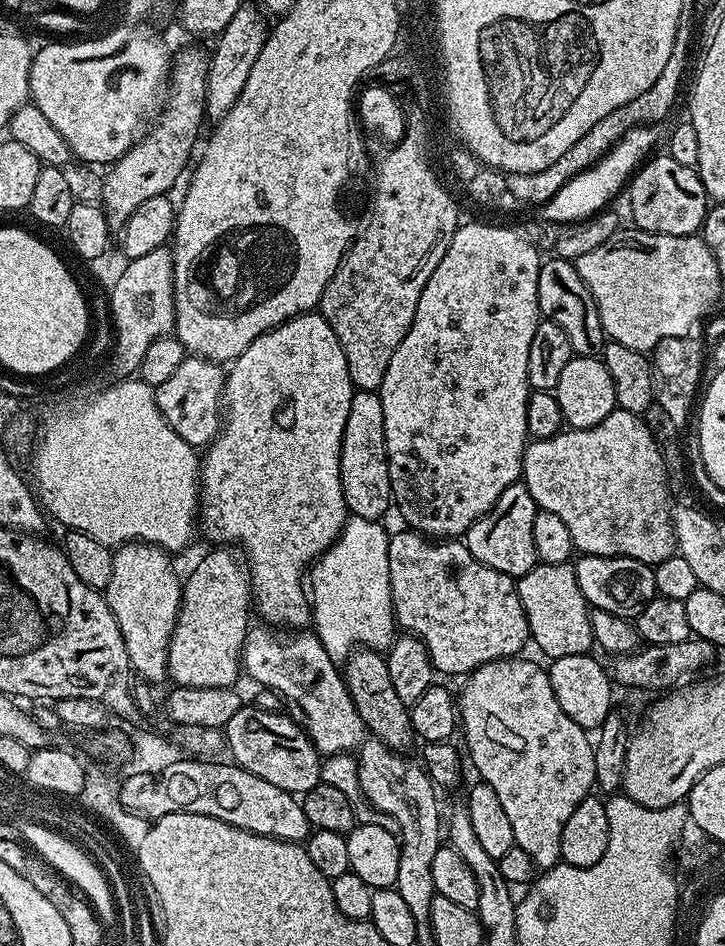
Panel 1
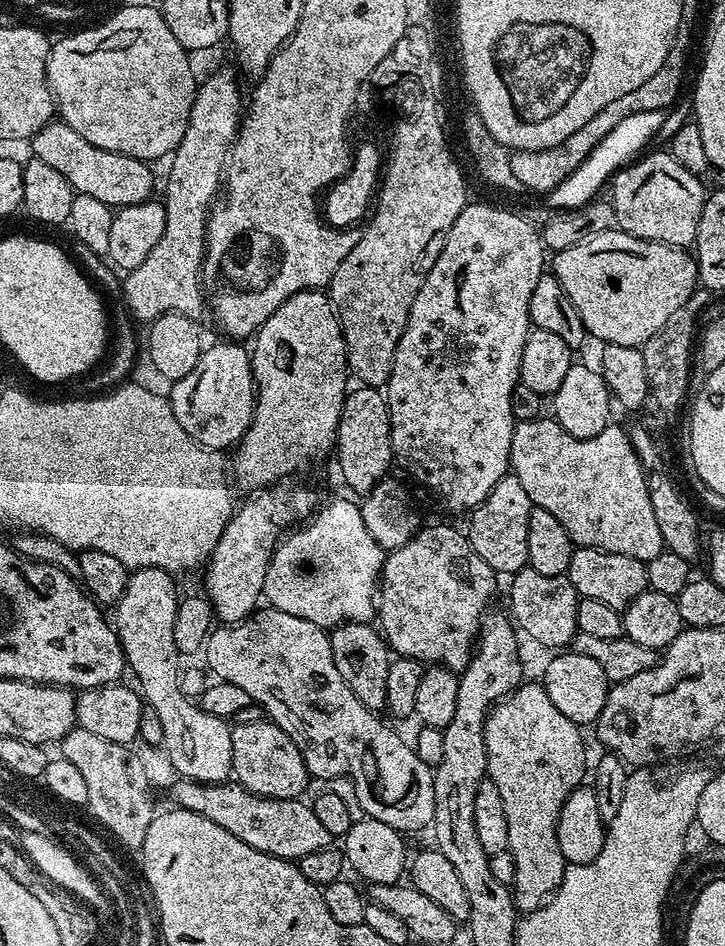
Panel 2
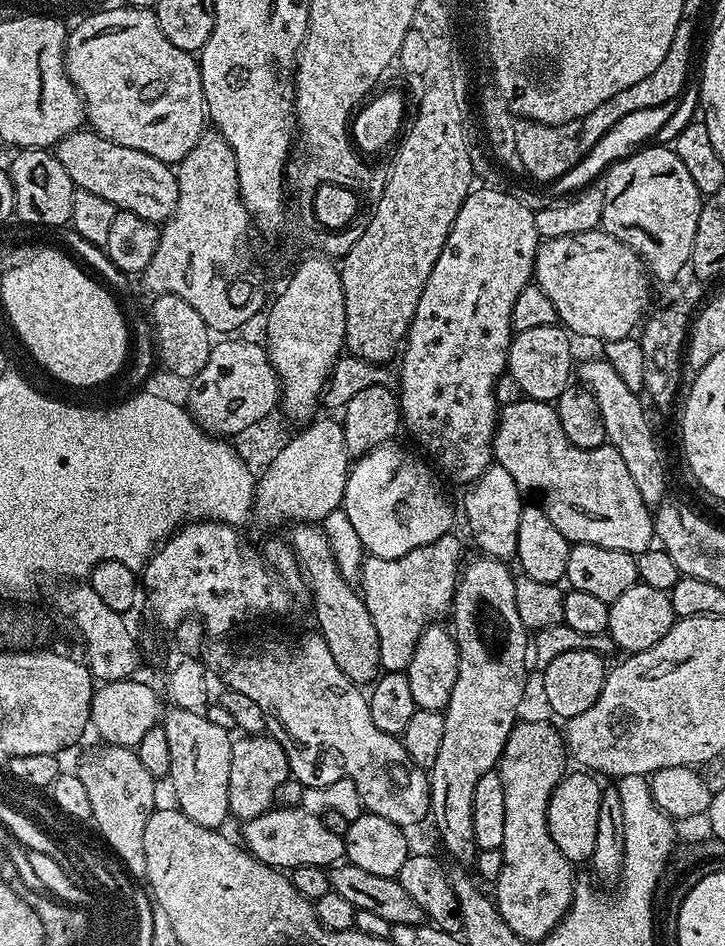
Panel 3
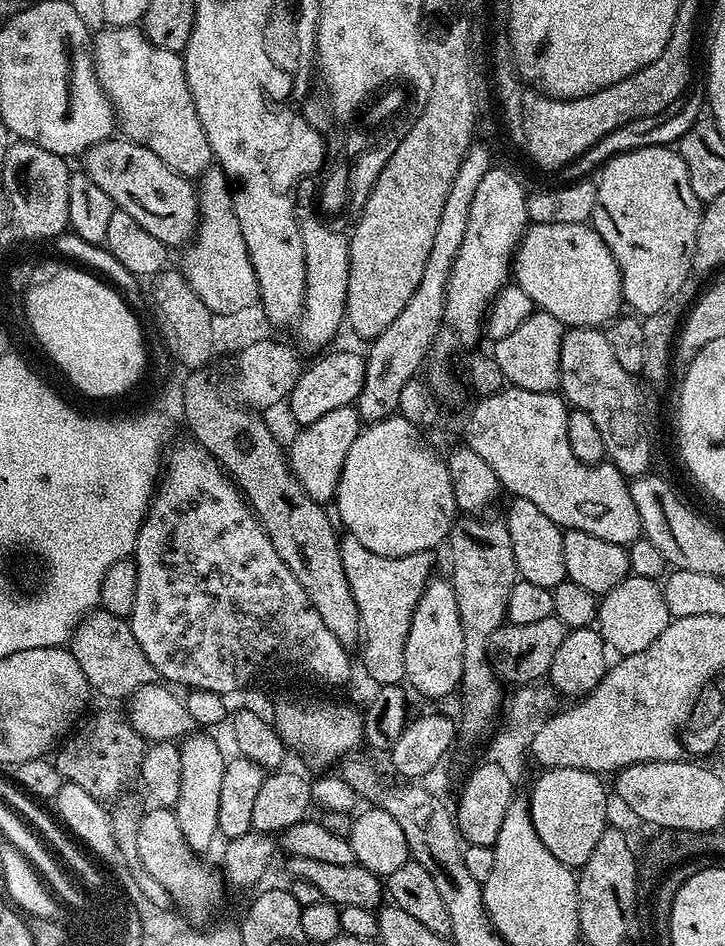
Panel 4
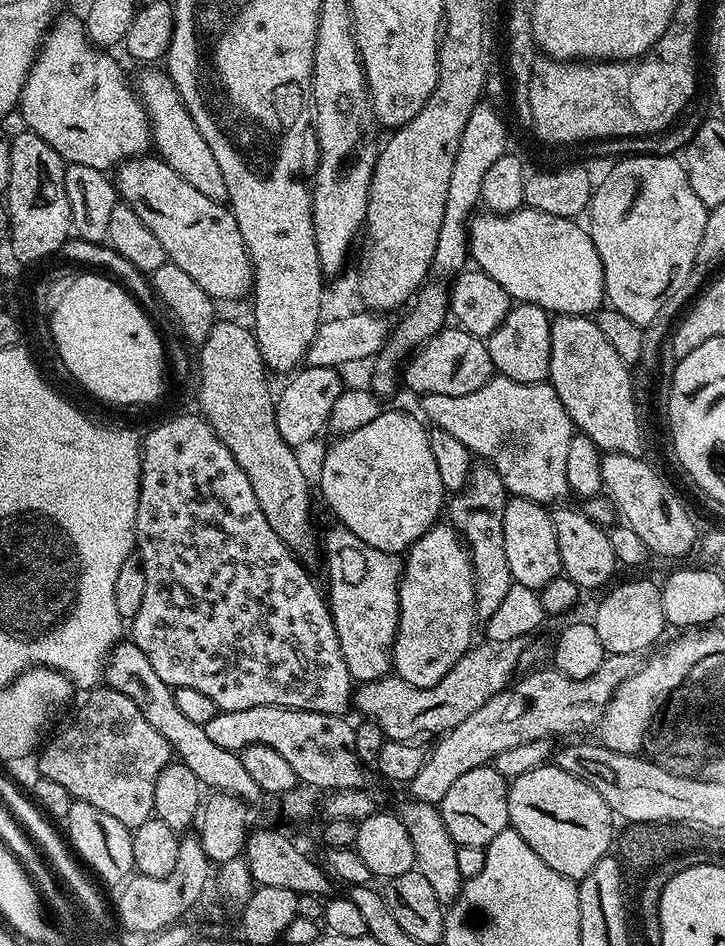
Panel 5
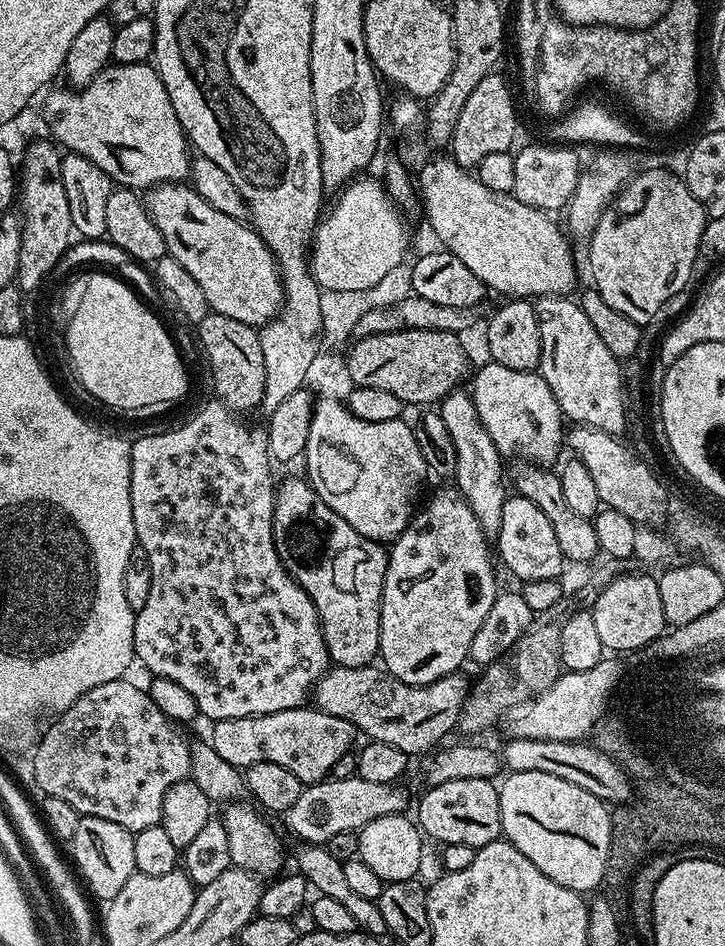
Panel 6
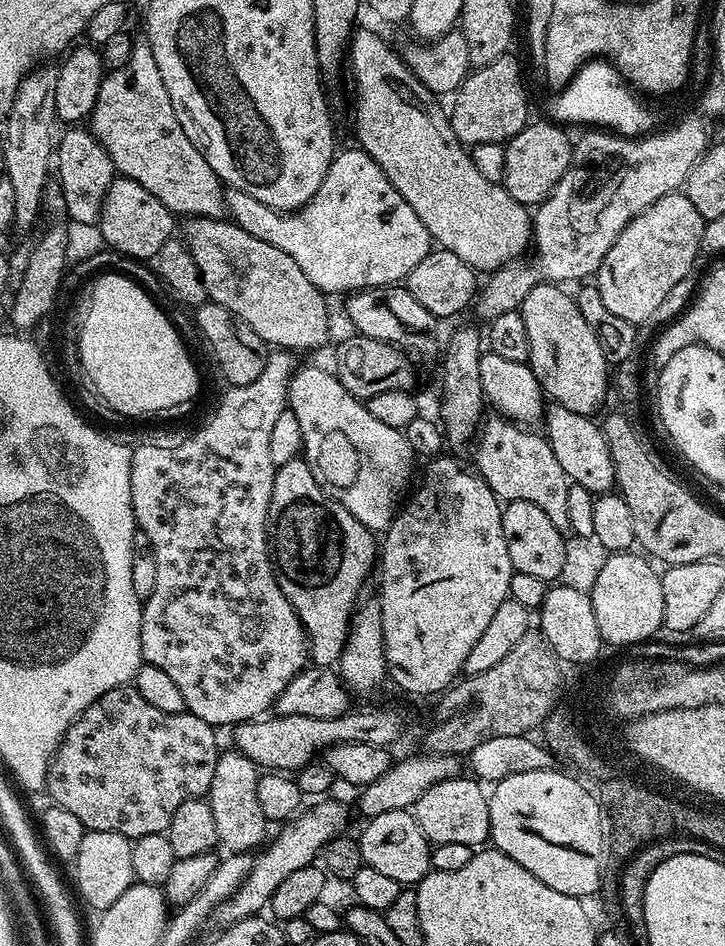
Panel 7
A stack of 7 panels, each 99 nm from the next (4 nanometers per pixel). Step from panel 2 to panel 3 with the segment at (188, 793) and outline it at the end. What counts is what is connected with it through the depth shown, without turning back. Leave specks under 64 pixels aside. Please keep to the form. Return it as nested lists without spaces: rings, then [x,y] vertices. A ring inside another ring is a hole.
[[[273,806],[268,811],[258,814],[258,818],[243,821],[243,847],[257,860],[277,870],[291,870],[298,866],[328,868],[345,859],[344,837],[333,834],[319,815],[308,813],[301,806],[280,807]]]

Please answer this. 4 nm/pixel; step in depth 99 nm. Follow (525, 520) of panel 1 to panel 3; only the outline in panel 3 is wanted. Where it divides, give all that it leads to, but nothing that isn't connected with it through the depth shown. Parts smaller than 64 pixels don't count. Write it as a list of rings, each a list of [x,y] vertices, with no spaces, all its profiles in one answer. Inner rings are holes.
[[[495,462],[473,480],[464,496],[464,516],[468,519],[468,528],[476,539],[476,544],[485,556],[496,560],[511,561],[518,546],[518,518],[522,518],[525,501],[509,472]]]

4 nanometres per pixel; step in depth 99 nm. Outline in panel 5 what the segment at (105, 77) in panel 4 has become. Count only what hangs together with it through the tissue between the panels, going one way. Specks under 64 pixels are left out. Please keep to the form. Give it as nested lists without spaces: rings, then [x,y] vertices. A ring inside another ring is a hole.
[[[145,67],[144,73],[140,76],[140,88],[138,84],[140,103],[144,105],[144,110],[148,113],[150,140],[154,148],[157,148],[155,151],[173,170],[182,174],[182,178],[186,178],[186,182],[190,182],[194,190],[206,194],[206,198],[211,200],[227,201],[226,182],[222,178],[222,170],[218,170],[218,161],[210,151],[210,146],[206,146],[206,138],[202,138],[198,126],[194,126],[194,118],[190,118],[190,110],[186,110],[167,71],[160,69],[159,72],[156,68],[159,67]]]

